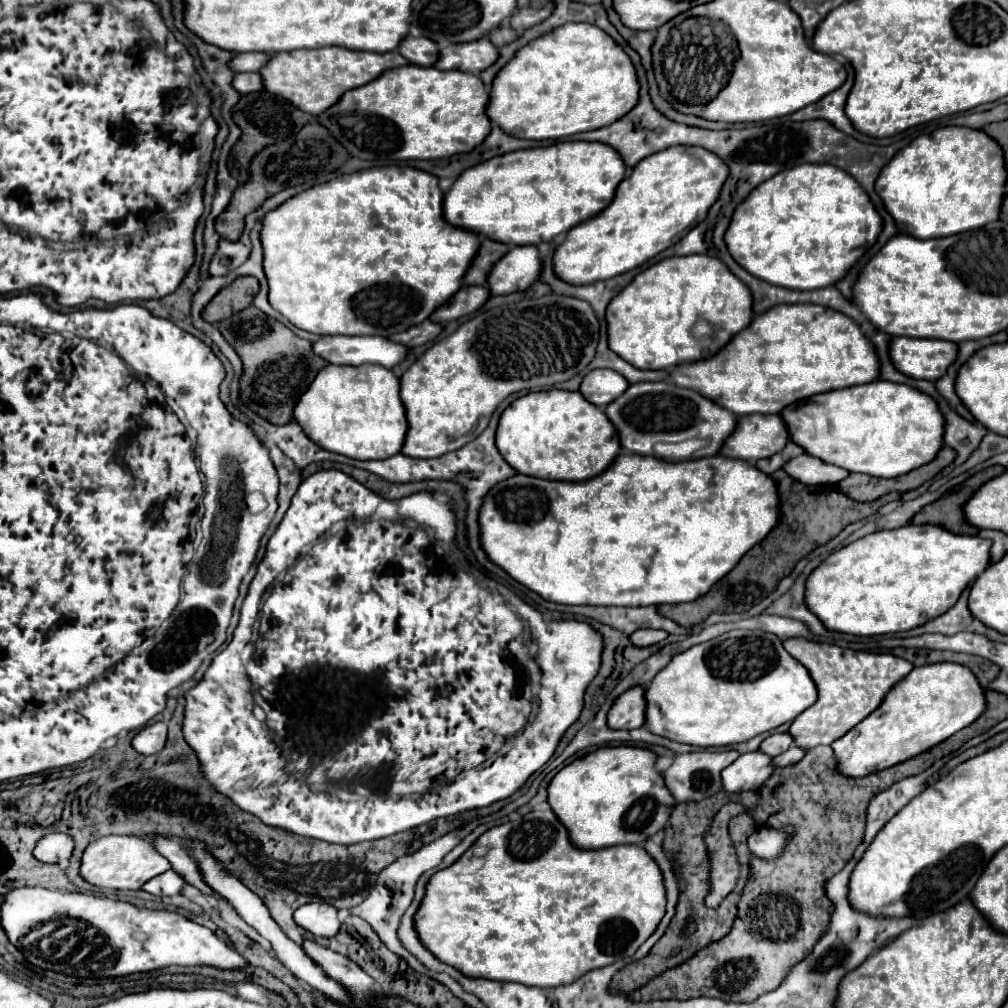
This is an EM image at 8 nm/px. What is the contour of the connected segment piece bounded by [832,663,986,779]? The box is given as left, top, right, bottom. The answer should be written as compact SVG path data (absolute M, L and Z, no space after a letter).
M956 663L914 667L900 683L896 683L896 687L892 687L874 713L842 735L842 739L832 743L836 771L856 779L912 759L922 751L928 751L934 745L946 741L956 731L968 727L984 713L984 709L984 691L968 667Z

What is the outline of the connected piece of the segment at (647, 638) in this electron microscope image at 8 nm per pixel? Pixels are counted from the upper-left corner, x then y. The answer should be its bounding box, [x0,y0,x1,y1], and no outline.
[630,629,668,647]

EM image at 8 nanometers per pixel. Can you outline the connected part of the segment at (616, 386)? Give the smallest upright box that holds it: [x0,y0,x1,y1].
[580,369,628,407]

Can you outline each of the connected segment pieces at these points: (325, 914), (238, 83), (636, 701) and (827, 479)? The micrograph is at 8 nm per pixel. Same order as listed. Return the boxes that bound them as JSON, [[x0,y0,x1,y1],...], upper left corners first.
[[294,903,340,937],[232,73,262,93],[608,687,646,729],[782,455,848,485]]

